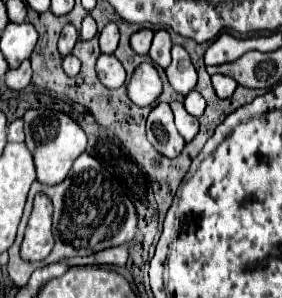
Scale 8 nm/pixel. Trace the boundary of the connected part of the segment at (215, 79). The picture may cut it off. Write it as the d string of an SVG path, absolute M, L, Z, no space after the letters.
M212 75L212 85L214 85L216 95L218 95L220 99L228 99L228 97L232 97L234 89L238 87L238 83L232 81L232 79L226 77L226 75Z

